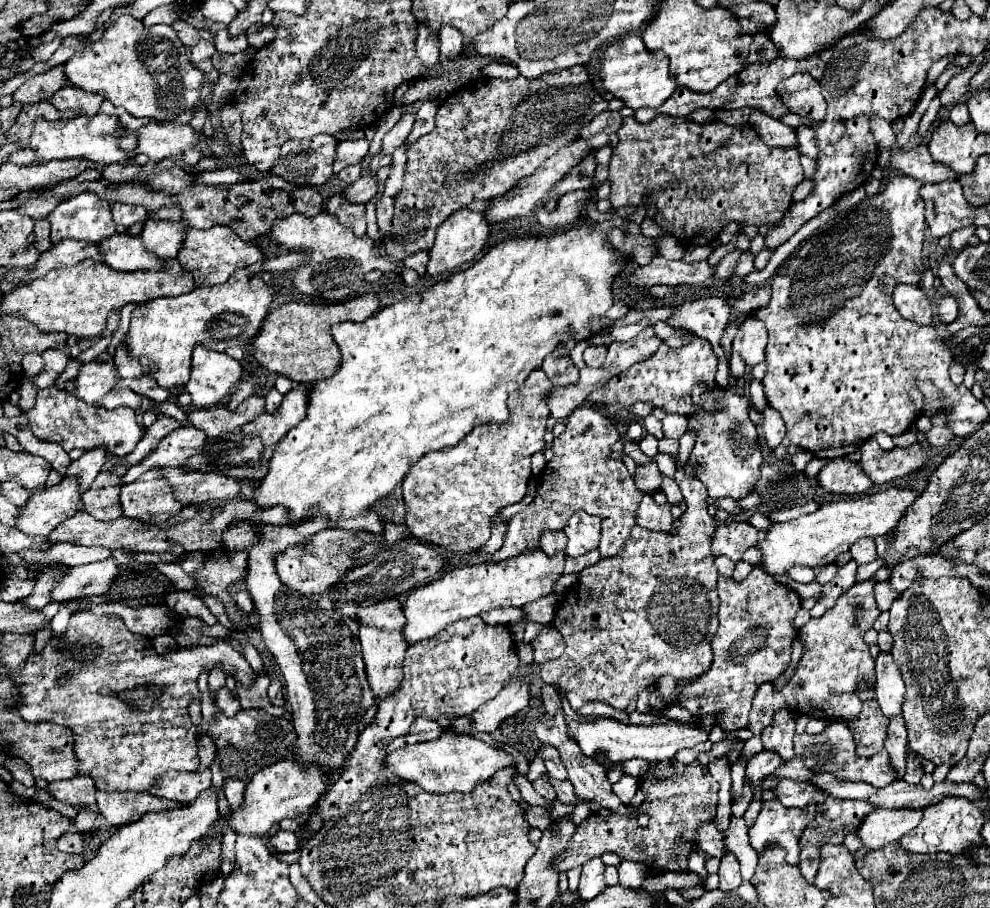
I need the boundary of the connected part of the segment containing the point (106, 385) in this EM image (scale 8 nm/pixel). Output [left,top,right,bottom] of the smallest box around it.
[76,353,118,403]

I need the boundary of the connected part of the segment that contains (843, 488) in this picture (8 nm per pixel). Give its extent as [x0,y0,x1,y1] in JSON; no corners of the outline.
[818,457,874,495]

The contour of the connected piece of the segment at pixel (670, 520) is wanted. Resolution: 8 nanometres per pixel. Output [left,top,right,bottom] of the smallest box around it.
[638,495,674,531]

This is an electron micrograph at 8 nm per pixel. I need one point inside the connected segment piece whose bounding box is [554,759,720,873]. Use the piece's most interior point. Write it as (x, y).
(679, 798)

